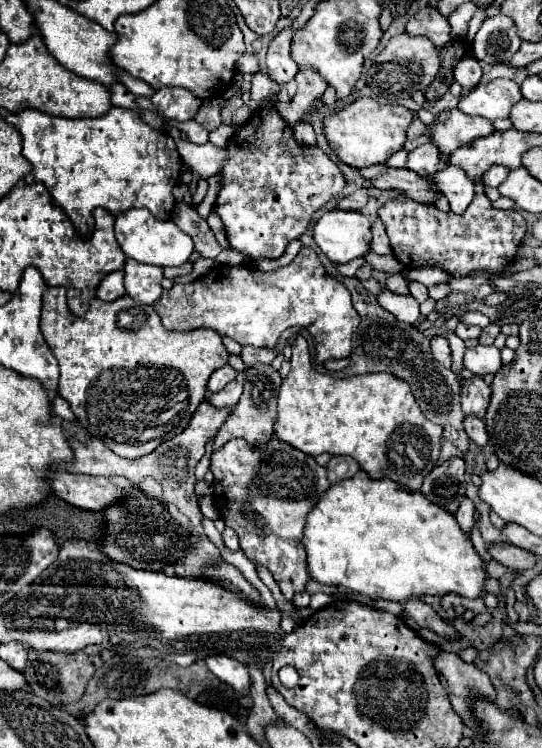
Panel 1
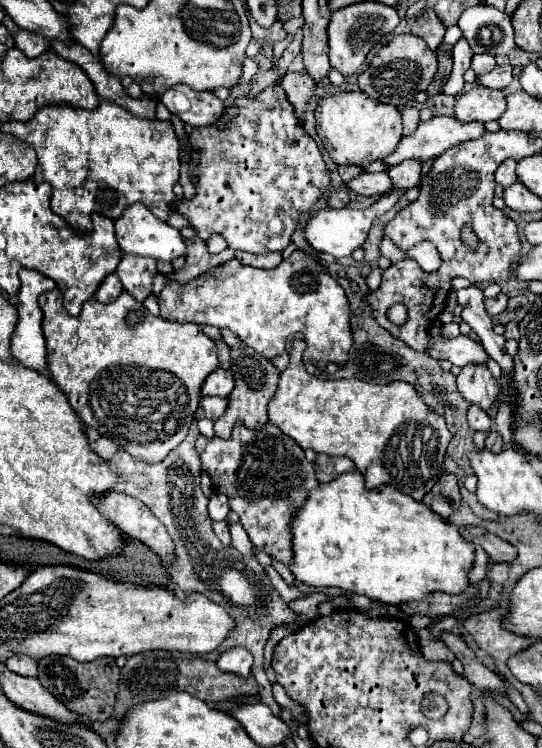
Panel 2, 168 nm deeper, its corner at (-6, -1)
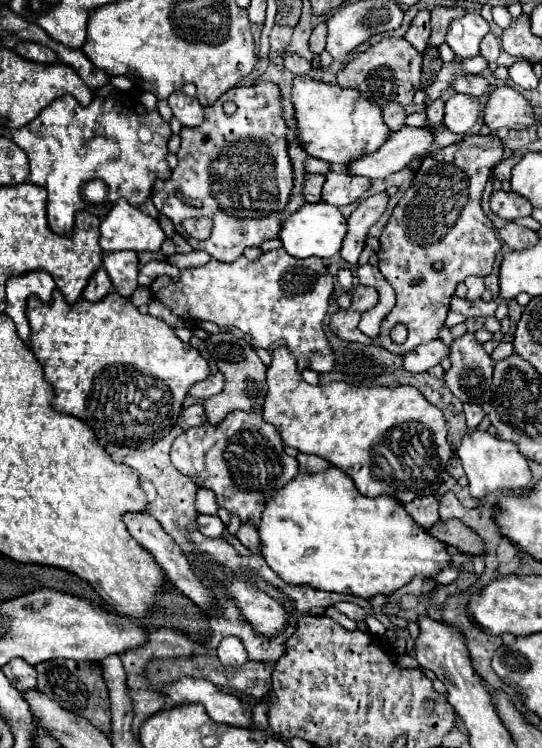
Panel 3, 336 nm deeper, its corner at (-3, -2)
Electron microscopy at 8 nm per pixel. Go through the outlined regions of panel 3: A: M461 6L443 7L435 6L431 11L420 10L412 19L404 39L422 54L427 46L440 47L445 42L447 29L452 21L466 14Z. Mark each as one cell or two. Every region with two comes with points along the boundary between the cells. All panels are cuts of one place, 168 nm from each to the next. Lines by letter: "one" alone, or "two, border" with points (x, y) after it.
A: two, border (431, 11), (430, 33), (427, 40), (429, 45)

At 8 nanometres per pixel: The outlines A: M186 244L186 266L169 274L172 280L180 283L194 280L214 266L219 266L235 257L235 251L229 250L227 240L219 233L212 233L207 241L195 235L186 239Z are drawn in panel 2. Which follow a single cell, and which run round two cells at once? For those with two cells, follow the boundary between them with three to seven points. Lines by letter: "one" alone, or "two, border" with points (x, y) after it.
A: two, border (206, 241), (206, 248), (212, 253), (228, 250)

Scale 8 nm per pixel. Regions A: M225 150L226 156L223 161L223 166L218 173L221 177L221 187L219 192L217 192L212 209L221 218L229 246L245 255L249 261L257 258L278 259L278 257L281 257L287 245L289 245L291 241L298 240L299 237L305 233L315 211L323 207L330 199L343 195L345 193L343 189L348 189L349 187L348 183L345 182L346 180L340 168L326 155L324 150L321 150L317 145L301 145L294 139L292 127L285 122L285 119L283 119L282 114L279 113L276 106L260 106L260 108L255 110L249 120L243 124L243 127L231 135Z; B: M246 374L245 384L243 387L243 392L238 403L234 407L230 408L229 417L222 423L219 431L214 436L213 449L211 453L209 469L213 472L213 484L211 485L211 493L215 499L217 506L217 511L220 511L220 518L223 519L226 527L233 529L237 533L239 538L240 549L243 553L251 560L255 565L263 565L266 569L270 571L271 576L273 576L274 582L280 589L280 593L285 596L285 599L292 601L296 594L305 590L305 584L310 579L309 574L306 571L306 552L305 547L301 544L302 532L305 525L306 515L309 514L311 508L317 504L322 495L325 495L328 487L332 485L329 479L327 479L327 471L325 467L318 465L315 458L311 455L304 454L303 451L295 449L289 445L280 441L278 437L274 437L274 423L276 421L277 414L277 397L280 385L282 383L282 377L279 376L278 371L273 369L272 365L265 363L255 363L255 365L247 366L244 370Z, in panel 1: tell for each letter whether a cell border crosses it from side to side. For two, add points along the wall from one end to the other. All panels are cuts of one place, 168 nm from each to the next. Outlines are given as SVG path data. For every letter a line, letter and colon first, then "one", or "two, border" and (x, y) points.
A: one
B: two, border (273, 437), (259, 446), (249, 443), (242, 438), (231, 438), (214, 450)

